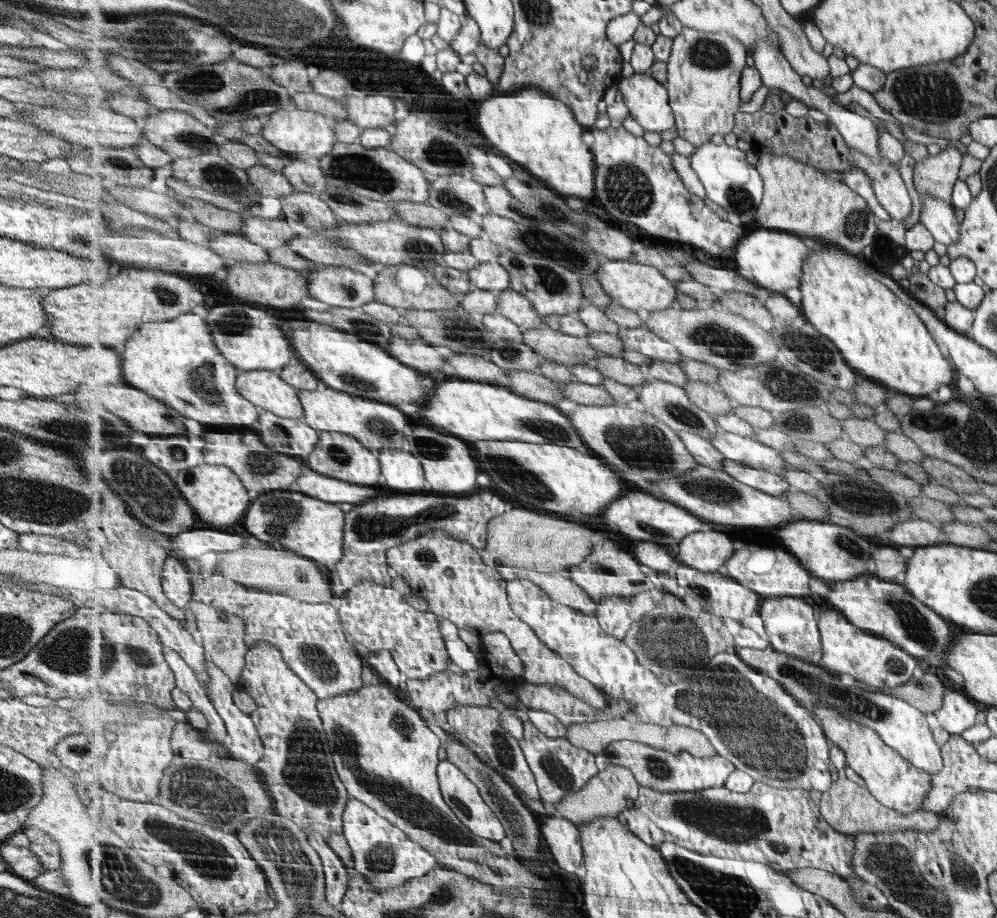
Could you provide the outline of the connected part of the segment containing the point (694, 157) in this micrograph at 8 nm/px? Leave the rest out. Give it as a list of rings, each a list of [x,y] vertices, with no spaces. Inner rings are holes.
[[[706,142],[698,145],[690,156],[690,166],[697,174],[699,181],[706,190],[706,197],[726,212],[733,212],[739,217],[742,226],[751,227],[757,224],[758,210],[762,205],[765,187],[758,167],[751,164],[745,156],[745,151],[738,145]]]

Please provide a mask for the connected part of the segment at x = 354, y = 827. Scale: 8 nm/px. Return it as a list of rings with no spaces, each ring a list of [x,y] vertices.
[[[350,798],[343,813],[344,835],[354,854],[354,869],[369,878],[375,890],[405,885],[415,877],[425,876],[433,870],[442,870],[443,864],[426,847],[407,836],[394,823],[389,822],[374,808],[361,800]]]

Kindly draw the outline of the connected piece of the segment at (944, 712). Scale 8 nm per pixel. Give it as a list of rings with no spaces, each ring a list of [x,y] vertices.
[[[958,690],[946,691],[941,702],[941,708],[934,715],[939,728],[951,736],[961,735],[963,730],[972,726],[981,708]]]

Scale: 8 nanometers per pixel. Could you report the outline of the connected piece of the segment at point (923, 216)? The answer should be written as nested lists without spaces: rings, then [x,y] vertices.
[[[929,196],[927,200],[922,200],[921,212],[919,222],[932,232],[935,243],[945,247],[957,244],[959,224],[954,218],[952,208],[949,208],[943,200]]]

